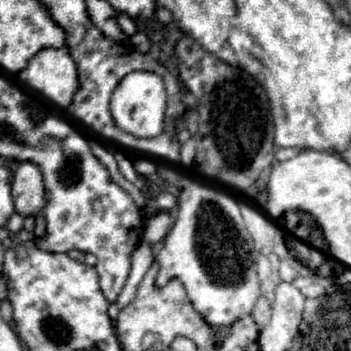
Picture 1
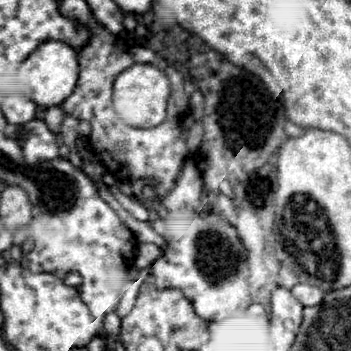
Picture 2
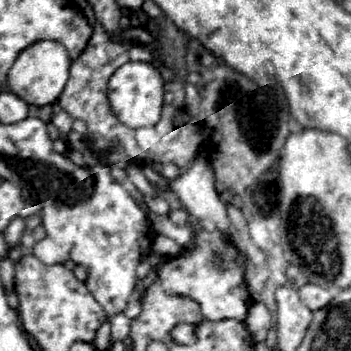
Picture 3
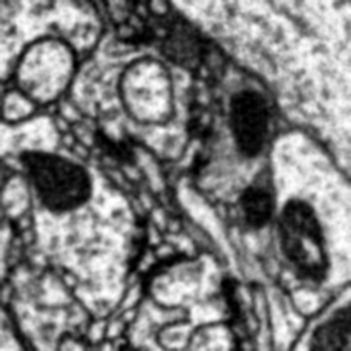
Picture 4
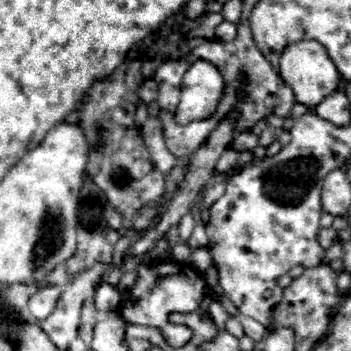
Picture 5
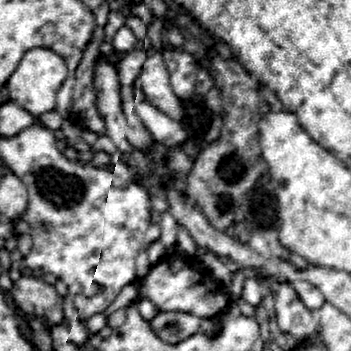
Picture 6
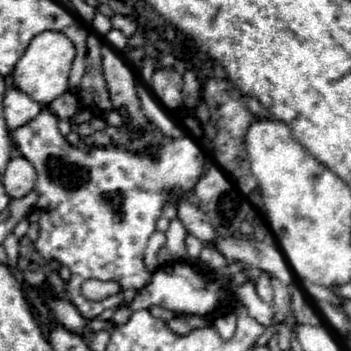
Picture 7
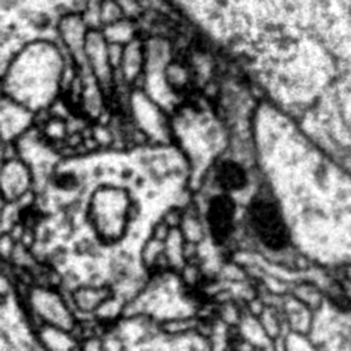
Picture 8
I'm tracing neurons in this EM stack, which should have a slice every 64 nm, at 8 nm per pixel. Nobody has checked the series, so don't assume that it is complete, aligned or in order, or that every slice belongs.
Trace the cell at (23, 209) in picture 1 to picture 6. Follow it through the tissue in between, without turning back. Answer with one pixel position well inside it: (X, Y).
(11, 194)

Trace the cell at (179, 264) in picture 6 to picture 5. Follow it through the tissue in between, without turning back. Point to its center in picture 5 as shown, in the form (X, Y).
(159, 289)

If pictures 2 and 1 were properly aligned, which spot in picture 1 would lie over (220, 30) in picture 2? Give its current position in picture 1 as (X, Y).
(218, 35)

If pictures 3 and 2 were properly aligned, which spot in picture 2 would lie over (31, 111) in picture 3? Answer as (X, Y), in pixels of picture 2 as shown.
(36, 113)

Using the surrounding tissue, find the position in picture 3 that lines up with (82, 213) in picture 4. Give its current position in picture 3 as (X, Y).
(91, 209)

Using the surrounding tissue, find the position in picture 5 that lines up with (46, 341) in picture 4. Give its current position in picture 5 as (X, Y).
(304, 341)

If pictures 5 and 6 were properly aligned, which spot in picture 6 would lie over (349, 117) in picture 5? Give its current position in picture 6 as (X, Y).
(0, 125)

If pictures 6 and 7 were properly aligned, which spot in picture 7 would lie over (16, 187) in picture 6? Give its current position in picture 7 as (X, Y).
(24, 173)

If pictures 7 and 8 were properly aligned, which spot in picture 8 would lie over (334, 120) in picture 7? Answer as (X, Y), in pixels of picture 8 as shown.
(338, 116)

